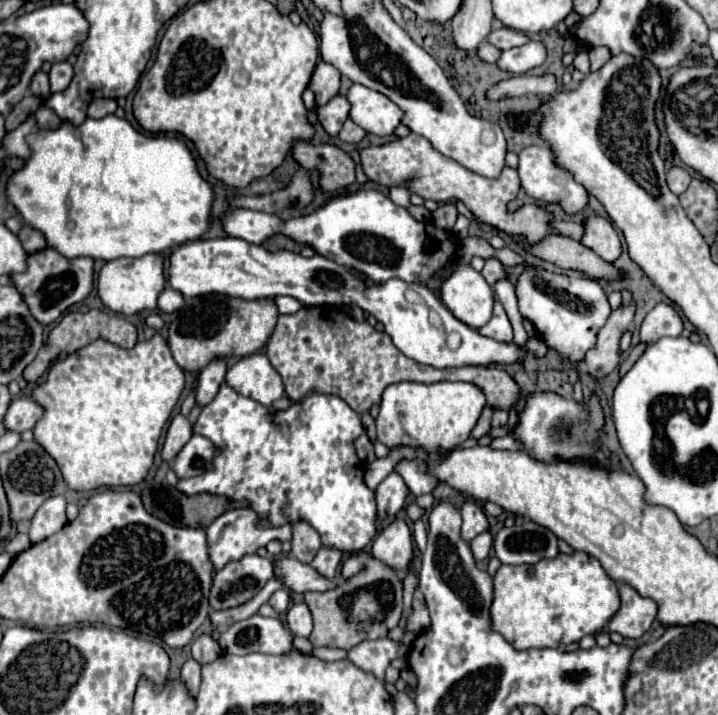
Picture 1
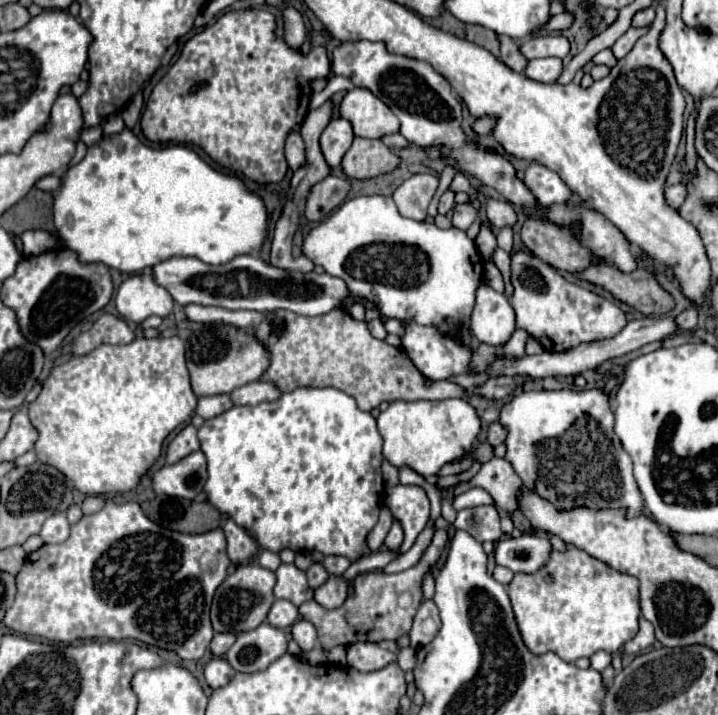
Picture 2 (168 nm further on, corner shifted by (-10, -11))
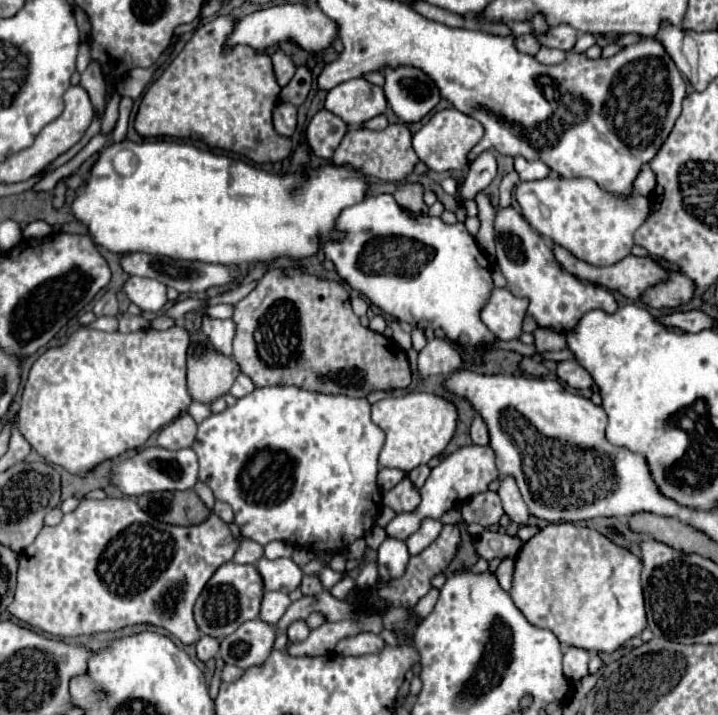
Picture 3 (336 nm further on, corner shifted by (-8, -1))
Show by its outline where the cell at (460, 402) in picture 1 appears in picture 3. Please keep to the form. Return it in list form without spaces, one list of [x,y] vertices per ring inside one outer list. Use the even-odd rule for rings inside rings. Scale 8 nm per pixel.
[[[409,391],[399,397],[385,397],[371,405],[371,419],[385,433],[385,445],[379,453],[381,467],[395,467],[405,473],[425,465],[429,459],[441,455],[455,435],[457,409],[451,401],[431,393]]]

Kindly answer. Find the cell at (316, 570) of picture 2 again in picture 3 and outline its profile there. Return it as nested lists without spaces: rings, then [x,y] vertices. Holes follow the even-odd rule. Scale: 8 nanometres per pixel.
[[[305,575],[303,581],[301,581],[301,591],[303,591],[303,595],[319,595],[323,591],[323,587],[321,587],[317,577]]]

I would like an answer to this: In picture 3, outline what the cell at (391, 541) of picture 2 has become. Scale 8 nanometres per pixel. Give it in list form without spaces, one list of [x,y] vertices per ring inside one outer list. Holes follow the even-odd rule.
[[[389,537],[383,541],[379,547],[379,557],[377,557],[377,571],[379,571],[379,581],[387,583],[389,579],[397,579],[405,573],[407,563],[409,563],[409,551],[403,541],[397,541]]]

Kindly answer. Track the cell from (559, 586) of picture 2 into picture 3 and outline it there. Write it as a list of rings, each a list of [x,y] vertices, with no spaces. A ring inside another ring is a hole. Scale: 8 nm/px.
[[[551,523],[533,535],[515,557],[511,599],[525,619],[555,633],[563,647],[581,647],[595,653],[613,653],[625,641],[641,635],[647,627],[645,599],[641,587],[643,563],[629,549],[615,545],[603,533],[573,523]]]

